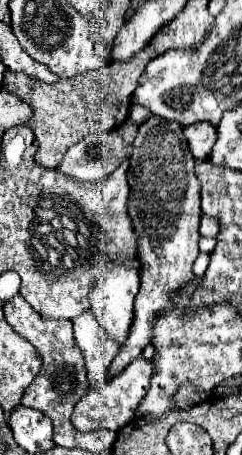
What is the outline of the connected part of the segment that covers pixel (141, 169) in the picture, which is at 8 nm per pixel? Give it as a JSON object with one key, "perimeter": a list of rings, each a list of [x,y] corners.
{"perimeter":[[[159,116],[147,118],[139,126],[133,142],[131,166],[127,172],[131,194],[129,194],[129,216],[139,234],[139,258],[141,258],[141,288],[135,296],[135,322],[129,338],[109,366],[107,380],[119,374],[135,358],[141,356],[143,348],[151,342],[153,318],[159,310],[173,306],[171,294],[175,294],[185,282],[193,278],[191,266],[199,254],[199,180],[195,176],[195,158],[183,136],[183,128],[177,122],[167,122]]]}

